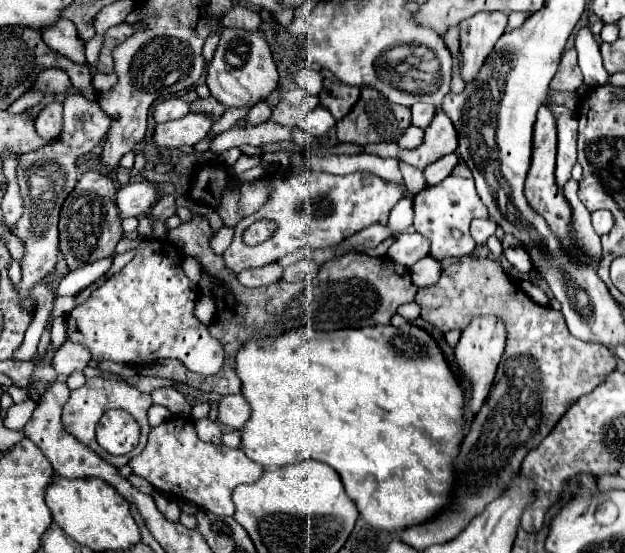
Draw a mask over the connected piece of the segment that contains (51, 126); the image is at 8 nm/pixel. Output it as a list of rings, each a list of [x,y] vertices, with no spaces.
[[[48,104],[38,120],[36,120],[36,132],[46,138],[46,140],[54,140],[60,136],[62,132],[62,104]]]

